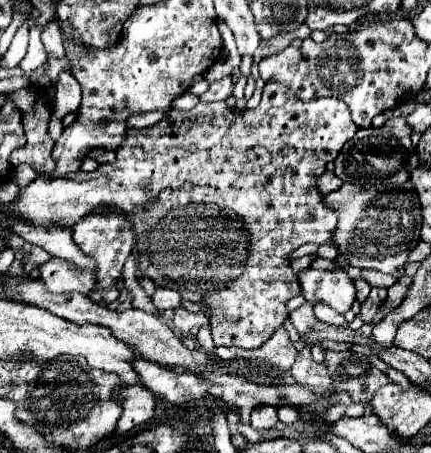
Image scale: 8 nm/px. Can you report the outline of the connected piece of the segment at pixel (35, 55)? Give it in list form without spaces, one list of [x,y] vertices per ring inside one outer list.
[[[38,25],[38,27],[32,27],[30,29],[30,47],[28,47],[28,53],[26,57],[20,61],[20,69],[28,75],[32,73],[34,69],[42,67],[44,63],[44,45],[40,41],[40,33],[44,31],[46,25]]]

